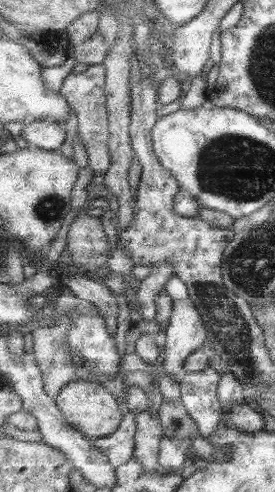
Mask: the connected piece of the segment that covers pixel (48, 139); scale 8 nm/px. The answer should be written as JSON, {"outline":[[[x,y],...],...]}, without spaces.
{"outline":[[[44,119],[44,121],[33,121],[26,126],[22,133],[22,140],[30,147],[58,151],[60,145],[64,145],[66,135],[68,131],[64,122]]]}

